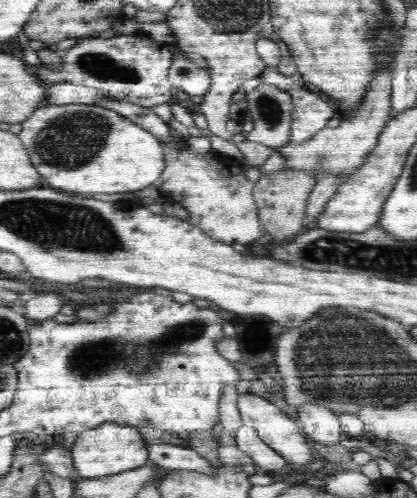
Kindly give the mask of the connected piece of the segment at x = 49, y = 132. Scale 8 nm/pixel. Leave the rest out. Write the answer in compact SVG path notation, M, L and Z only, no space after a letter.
M44 104L21 124L17 135L45 186L76 195L140 191L158 182L165 168L160 140L97 104Z

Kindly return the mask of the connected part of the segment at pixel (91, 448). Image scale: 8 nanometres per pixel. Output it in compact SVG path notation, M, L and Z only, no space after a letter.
M104 423L80 433L71 446L73 467L84 479L99 479L122 471L131 471L148 464L148 444L142 439L136 427Z

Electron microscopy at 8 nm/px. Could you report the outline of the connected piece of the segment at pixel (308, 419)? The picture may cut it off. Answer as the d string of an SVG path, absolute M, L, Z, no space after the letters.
M305 402L297 410L297 416L305 437L322 445L344 443L345 435L334 411L315 402Z

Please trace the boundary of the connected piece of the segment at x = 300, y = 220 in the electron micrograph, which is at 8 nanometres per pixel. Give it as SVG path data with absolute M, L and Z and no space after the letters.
M282 170L278 172L264 173L255 184L255 204L259 206L259 217L262 219L265 234L272 234L274 243L289 242L300 231L305 231L306 208L311 192L315 188L317 180L309 172L302 170Z

